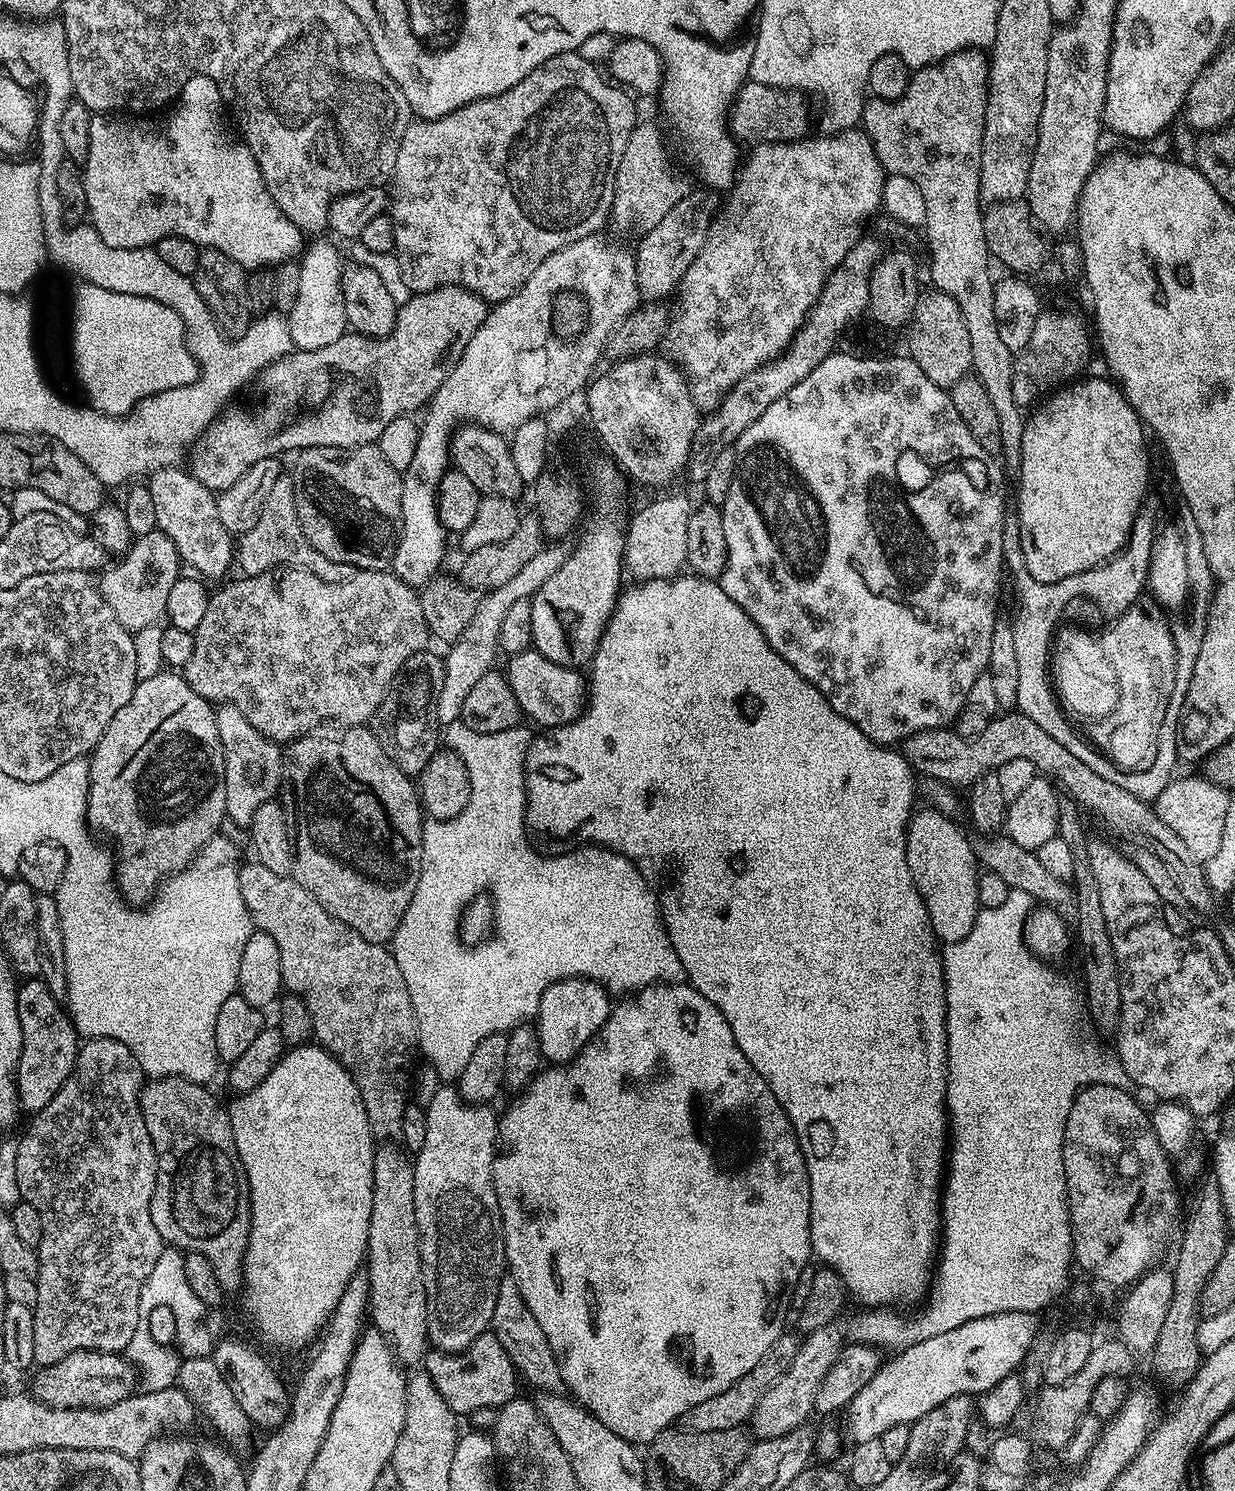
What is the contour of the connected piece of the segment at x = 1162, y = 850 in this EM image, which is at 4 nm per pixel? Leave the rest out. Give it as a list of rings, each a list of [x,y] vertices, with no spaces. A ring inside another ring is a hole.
[[[1018,710],[1005,711],[989,719],[986,730],[973,741],[962,738],[948,726],[922,730],[905,738],[902,751],[906,762],[921,777],[940,780],[949,786],[971,786],[987,772],[1002,767],[1014,758],[1030,758],[1037,773],[1053,781],[1055,787],[1079,804],[1085,813],[1093,812],[1112,831],[1122,836],[1133,836],[1138,840],[1136,842],[1162,858],[1177,876],[1179,889],[1193,913],[1211,910],[1214,893],[1208,885],[1208,877],[1204,875],[1204,864],[1196,860],[1186,847],[1186,842],[1182,842],[1182,838],[1178,838],[1178,834],[1158,818],[1155,807],[1149,801],[1130,794],[1130,790],[1122,790],[1122,786],[1102,778],[1102,774],[1094,774],[1094,770],[1090,770],[1086,762],[1074,758],[1074,754],[1070,754],[1062,742],[1050,738],[1050,734],[1046,734],[1046,730],[1042,730],[1034,718],[1026,718]]]

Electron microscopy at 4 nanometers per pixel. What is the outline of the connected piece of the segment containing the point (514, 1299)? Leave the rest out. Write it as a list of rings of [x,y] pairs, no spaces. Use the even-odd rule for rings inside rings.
[[[505,1278],[500,1282],[498,1300],[494,1302],[491,1331],[495,1332],[498,1342],[502,1342],[506,1354],[510,1354],[517,1373],[523,1379],[525,1376],[536,1390],[561,1391],[560,1367],[554,1358],[554,1350],[550,1350],[550,1342],[546,1342],[546,1334],[542,1334],[534,1314],[530,1314],[530,1306],[526,1306],[526,1298],[522,1298],[522,1290],[518,1290],[515,1280],[511,1278]]]

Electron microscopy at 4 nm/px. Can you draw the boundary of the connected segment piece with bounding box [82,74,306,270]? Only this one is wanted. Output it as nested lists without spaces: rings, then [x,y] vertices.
[[[203,74],[189,75],[184,82],[181,88],[179,85],[178,95],[171,105],[172,113],[165,120],[93,115],[88,159],[82,165],[88,203],[86,216],[91,227],[111,248],[147,248],[156,245],[163,236],[177,236],[194,242],[201,249],[218,250],[245,270],[264,270],[267,264],[275,266],[295,261],[305,247],[305,233],[294,226],[270,198],[248,147],[228,133],[220,117],[223,112],[225,115],[226,105],[220,99],[218,86]]]

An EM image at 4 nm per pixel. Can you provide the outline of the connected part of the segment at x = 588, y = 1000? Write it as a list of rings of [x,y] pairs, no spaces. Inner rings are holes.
[[[571,976],[568,980],[551,984],[540,999],[534,1017],[544,1060],[552,1066],[569,1064],[590,1041],[600,1035],[600,1028],[608,1021],[613,1007],[614,1000],[608,989],[595,980]]]

